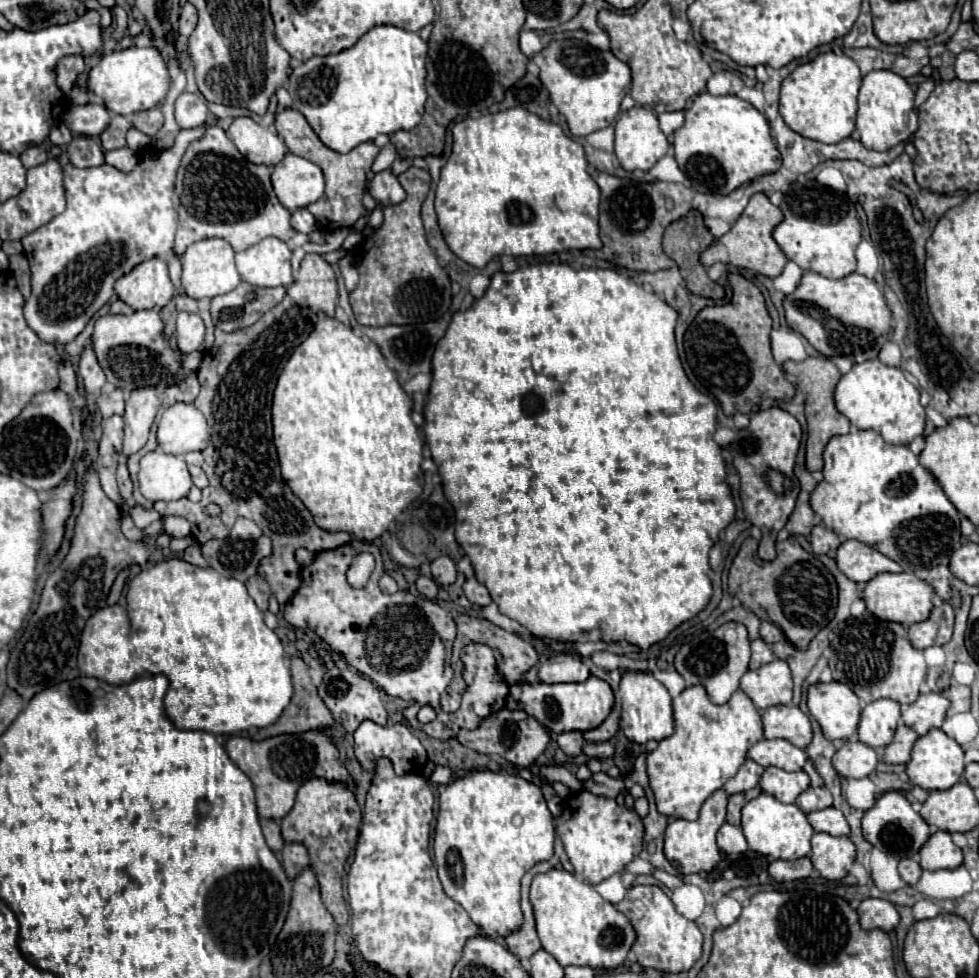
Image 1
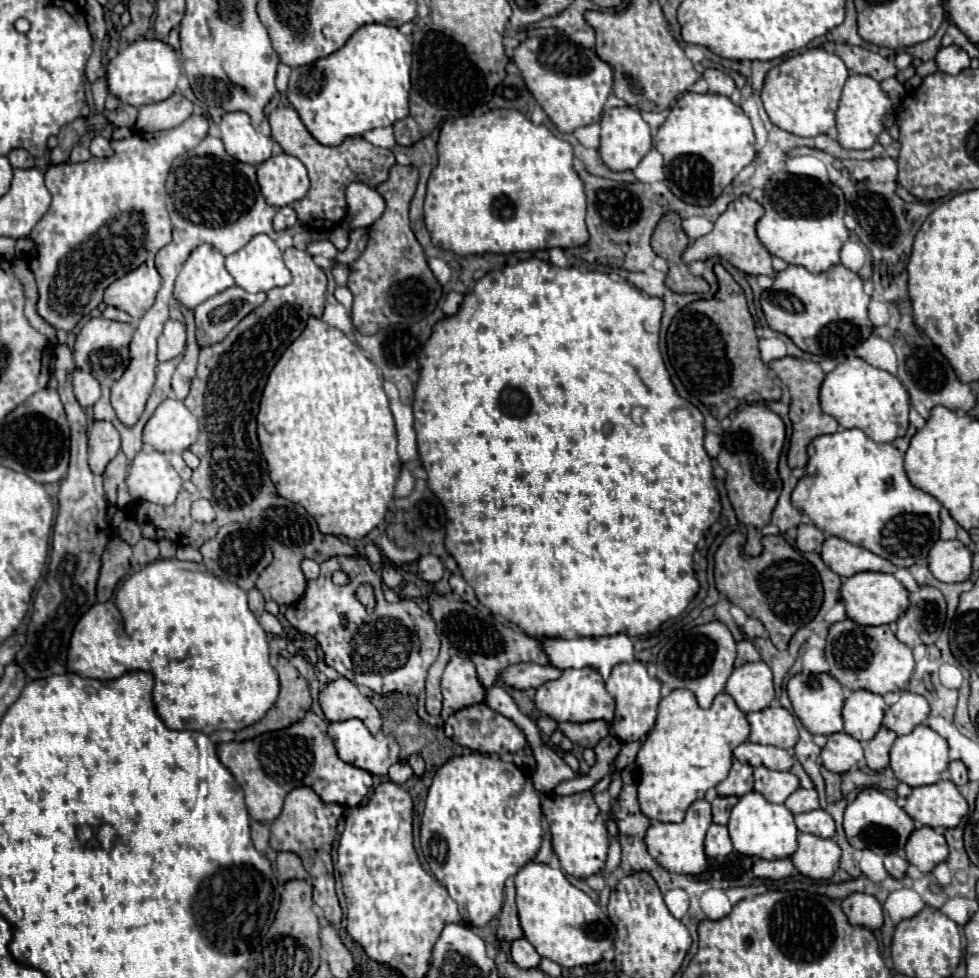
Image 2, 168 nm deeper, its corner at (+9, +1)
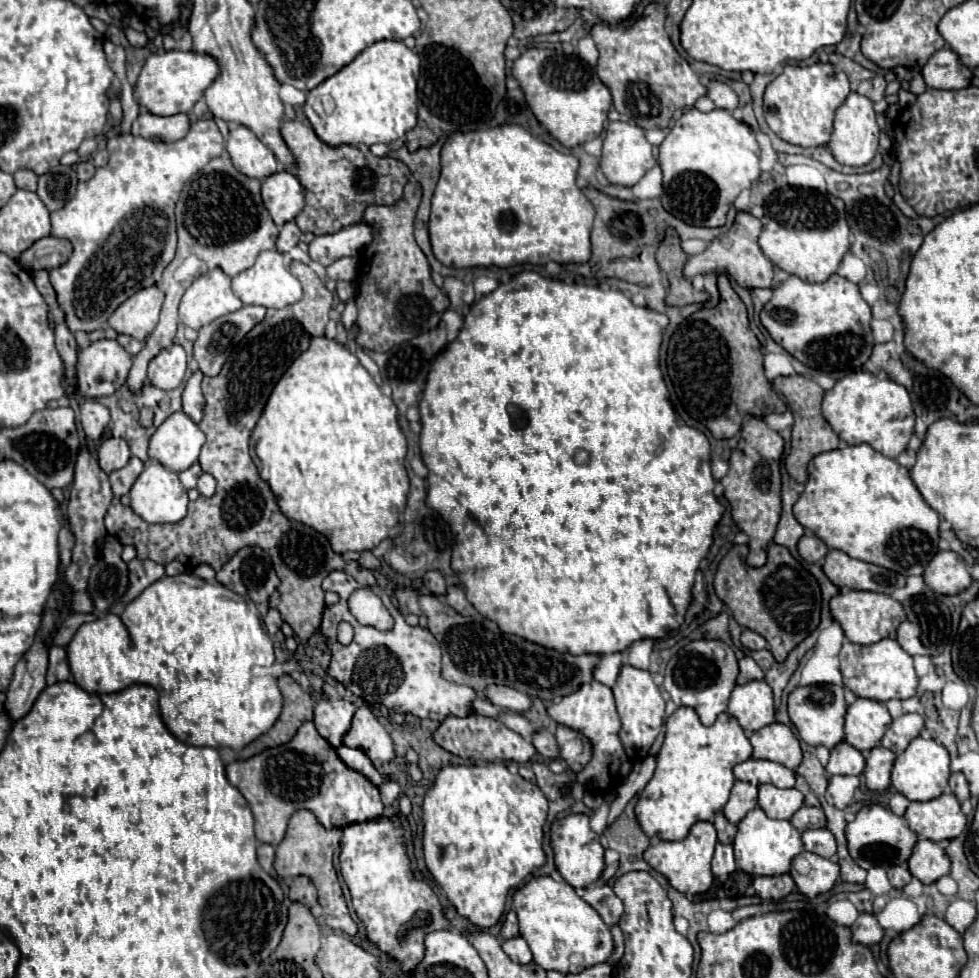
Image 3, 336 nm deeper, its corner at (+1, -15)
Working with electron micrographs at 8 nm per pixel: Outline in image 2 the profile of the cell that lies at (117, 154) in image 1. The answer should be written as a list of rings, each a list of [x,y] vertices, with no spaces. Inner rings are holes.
[[[95,136],[95,138],[93,138],[93,142],[91,142],[91,146],[89,146],[89,150],[91,150],[91,154],[93,154],[93,156],[97,156],[97,158],[113,156],[113,148],[111,148],[109,140],[107,140],[107,138],[103,138],[103,136]]]

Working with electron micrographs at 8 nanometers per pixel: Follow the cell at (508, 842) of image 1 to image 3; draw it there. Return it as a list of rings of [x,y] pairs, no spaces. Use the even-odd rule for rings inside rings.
[[[487,764],[487,766],[445,766],[439,770],[433,786],[425,792],[425,800],[423,800],[423,824],[425,824],[425,832],[423,832],[423,850],[425,850],[425,862],[429,872],[433,874],[433,878],[441,884],[441,888],[445,890],[449,902],[457,908],[457,912],[465,918],[469,918],[471,924],[479,926],[479,928],[489,928],[493,926],[503,910],[505,910],[505,900],[507,900],[507,892],[511,890],[511,886],[521,884],[531,872],[533,868],[539,868],[545,864],[545,852],[543,852],[543,824],[547,818],[547,800],[543,796],[543,792],[539,790],[537,784],[521,778],[519,774],[511,774],[503,764]]]

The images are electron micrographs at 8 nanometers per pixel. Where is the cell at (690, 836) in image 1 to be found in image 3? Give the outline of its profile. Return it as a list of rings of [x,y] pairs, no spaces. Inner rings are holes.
[[[695,822],[687,834],[687,838],[679,842],[655,842],[645,850],[645,862],[661,872],[669,884],[679,890],[679,892],[691,892],[691,894],[701,894],[707,892],[713,884],[713,874],[711,874],[711,858],[713,850],[717,844],[717,832],[711,822]]]

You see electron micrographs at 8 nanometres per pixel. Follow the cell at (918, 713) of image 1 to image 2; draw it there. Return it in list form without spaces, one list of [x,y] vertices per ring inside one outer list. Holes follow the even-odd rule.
[[[901,692],[899,702],[895,702],[885,712],[883,724],[895,734],[903,736],[903,734],[909,734],[915,726],[923,724],[929,712],[931,712],[931,706],[927,698],[923,698],[921,694],[913,694],[913,692]]]

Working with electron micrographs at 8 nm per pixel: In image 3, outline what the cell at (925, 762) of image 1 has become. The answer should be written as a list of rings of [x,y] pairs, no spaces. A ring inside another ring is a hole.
[[[917,736],[907,746],[907,750],[897,756],[895,766],[891,770],[891,784],[905,798],[925,802],[925,800],[933,800],[933,798],[937,798],[939,794],[945,792],[949,776],[951,776],[951,770],[949,770],[949,752],[947,752],[947,748],[937,744],[931,738],[925,740],[925,738]]]

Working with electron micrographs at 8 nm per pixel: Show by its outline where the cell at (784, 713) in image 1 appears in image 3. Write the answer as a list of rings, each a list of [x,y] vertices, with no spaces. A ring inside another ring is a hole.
[[[773,722],[749,736],[753,758],[771,760],[795,770],[801,764],[801,746],[789,726]]]

